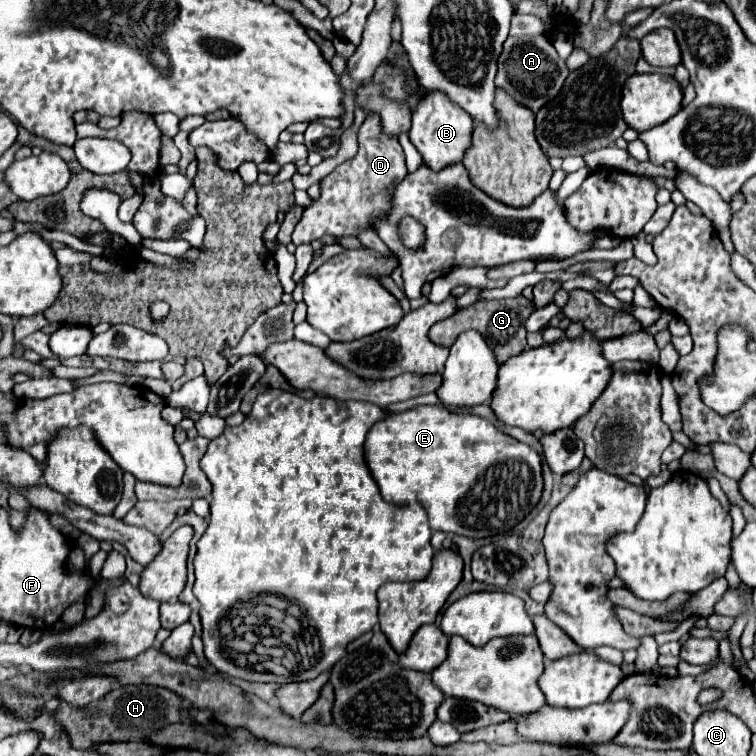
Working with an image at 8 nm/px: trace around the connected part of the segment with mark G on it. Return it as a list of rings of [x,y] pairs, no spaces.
[[[515,296],[515,298],[505,298],[505,300],[479,300],[479,302],[475,302],[467,308],[457,310],[447,320],[437,322],[429,330],[429,338],[439,346],[451,346],[461,332],[477,330],[477,332],[483,334],[487,344],[495,350],[497,362],[503,364],[507,358],[515,356],[515,354],[519,354],[527,348],[525,322],[531,316],[531,312],[535,312],[535,304],[533,304],[533,300],[527,300],[525,296]]]

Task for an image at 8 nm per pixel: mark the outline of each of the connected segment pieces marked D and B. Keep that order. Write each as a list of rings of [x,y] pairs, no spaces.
[[[369,116],[359,128],[357,156],[339,164],[321,180],[321,196],[303,212],[303,218],[293,232],[293,244],[299,246],[325,234],[355,236],[361,228],[371,228],[371,218],[381,216],[391,208],[391,192],[405,176],[407,166],[401,144],[381,132],[379,118]]]
[[[425,92],[423,100],[413,108],[413,126],[409,130],[409,140],[421,152],[423,162],[433,170],[441,170],[449,164],[461,162],[465,150],[471,146],[473,120],[459,108],[459,104],[451,104],[443,92]]]

